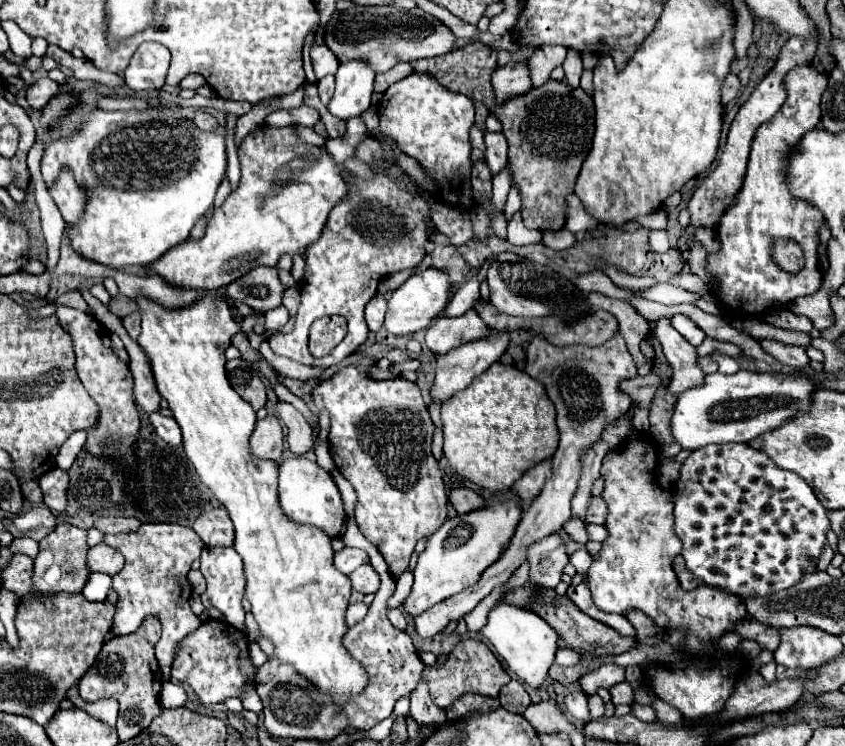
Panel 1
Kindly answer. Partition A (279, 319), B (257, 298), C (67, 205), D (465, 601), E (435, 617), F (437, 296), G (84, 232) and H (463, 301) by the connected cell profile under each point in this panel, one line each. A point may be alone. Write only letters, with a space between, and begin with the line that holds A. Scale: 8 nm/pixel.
A
B
C
D E
F
G
H

